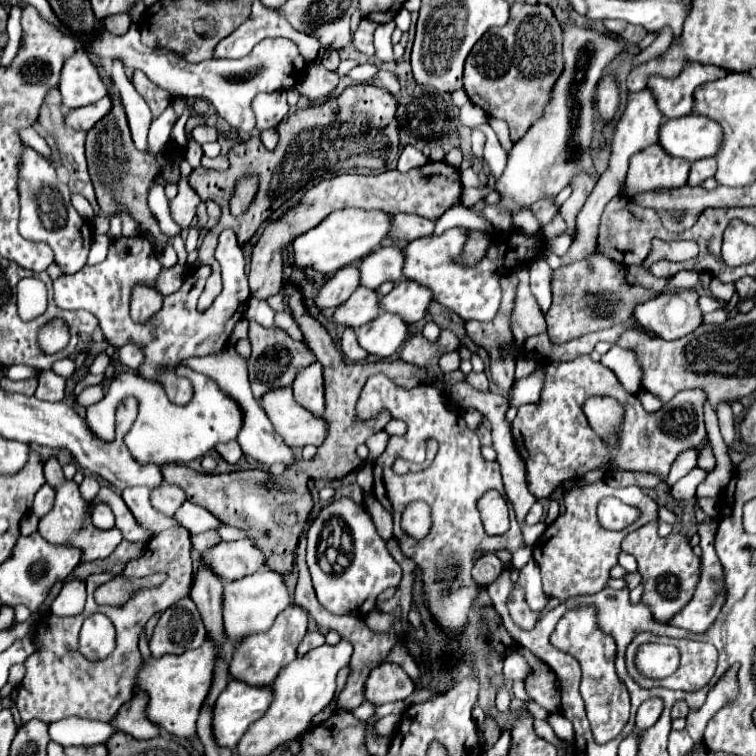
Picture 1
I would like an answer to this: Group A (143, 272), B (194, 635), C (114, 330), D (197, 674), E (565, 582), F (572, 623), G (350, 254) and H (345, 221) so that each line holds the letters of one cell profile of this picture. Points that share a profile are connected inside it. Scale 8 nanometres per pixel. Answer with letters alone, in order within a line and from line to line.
A C
B
D
E
F
G H

